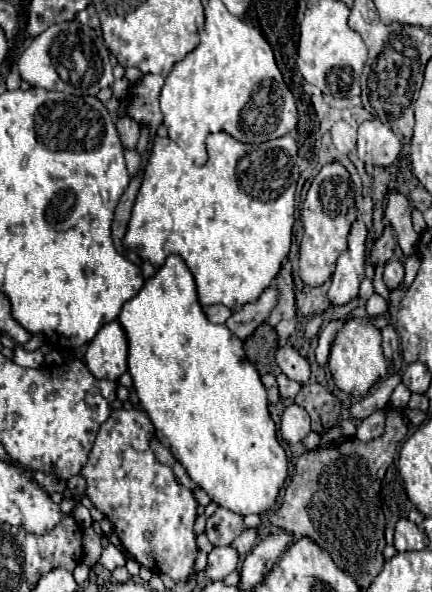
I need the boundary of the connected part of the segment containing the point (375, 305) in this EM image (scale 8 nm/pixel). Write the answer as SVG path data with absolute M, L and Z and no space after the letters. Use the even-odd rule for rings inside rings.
M374 294L374 296L369 298L366 302L366 312L368 312L368 316L370 316L370 318L384 316L384 314L388 312L388 302L386 302L382 296Z

